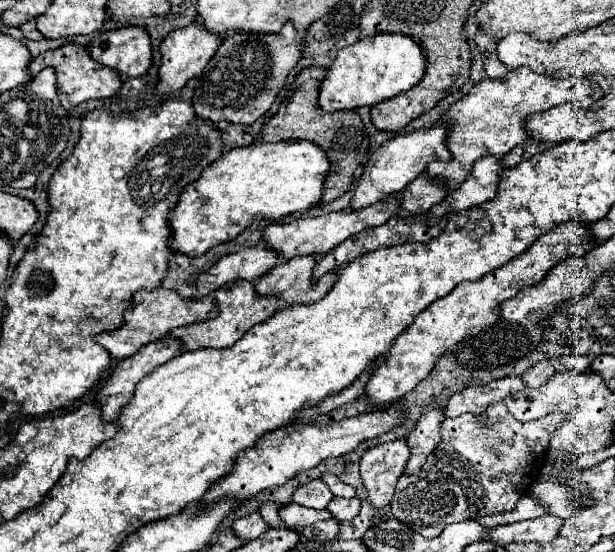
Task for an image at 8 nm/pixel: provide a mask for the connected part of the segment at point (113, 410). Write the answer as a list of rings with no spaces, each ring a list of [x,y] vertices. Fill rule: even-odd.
[[[167,336],[167,338],[163,338],[163,340],[157,340],[157,342],[153,342],[153,344],[147,344],[147,346],[145,346],[143,350],[139,350],[137,354],[133,354],[133,356],[121,360],[119,366],[113,368],[113,372],[111,372],[109,380],[105,382],[105,386],[101,388],[101,392],[97,394],[97,400],[99,400],[99,404],[101,404],[101,412],[103,412],[103,420],[109,420],[109,422],[113,420],[113,422],[115,422],[117,416],[121,416],[121,410],[131,402],[137,384],[139,384],[145,376],[149,376],[149,374],[153,372],[153,368],[157,368],[159,364],[165,364],[167,360],[179,356],[181,352],[183,352],[183,342],[181,342],[181,340],[175,340],[175,338],[171,338],[171,336]]]

